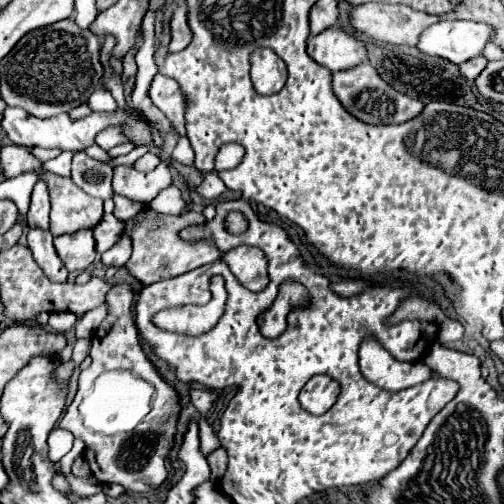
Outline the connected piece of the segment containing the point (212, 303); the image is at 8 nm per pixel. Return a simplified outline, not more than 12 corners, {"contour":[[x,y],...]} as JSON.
{"contour":[[210,279],[212,299],[205,306],[177,306],[157,312],[159,328],[199,336],[222,316],[225,281]]}

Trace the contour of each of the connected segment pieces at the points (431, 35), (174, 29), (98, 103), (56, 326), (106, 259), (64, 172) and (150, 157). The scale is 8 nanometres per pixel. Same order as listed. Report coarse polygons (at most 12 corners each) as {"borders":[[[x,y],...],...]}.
{"borders":[[[441,20],[421,34],[423,54],[463,64],[493,42],[493,26]],[[179,2],[171,18],[169,52],[181,52],[193,40],[187,4]],[[95,90],[87,106],[91,112],[115,112],[117,102],[107,90]],[[51,312],[49,326],[67,332],[77,322],[71,312]],[[123,234],[101,254],[105,266],[124,267],[131,257],[131,240]],[[71,152],[43,162],[41,168],[57,176],[71,174]],[[147,152],[135,162],[139,170],[153,170],[161,162],[159,156]]]}

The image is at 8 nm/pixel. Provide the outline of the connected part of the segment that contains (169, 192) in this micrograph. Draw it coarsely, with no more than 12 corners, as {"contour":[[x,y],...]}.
{"contour":[[177,186],[163,188],[149,204],[175,214],[185,208]]}

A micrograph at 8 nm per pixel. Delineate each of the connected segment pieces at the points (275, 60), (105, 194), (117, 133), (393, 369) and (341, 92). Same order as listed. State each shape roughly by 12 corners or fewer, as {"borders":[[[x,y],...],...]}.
{"borders":[[[271,48],[251,54],[251,82],[259,94],[285,86],[285,62]],[[73,154],[73,182],[101,200],[113,198],[113,168]],[[109,126],[99,132],[95,144],[109,150],[129,142],[121,128]],[[365,340],[361,374],[395,392],[425,382],[421,362],[397,362],[381,344]],[[367,62],[333,74],[339,102],[367,124],[423,110]]]}

